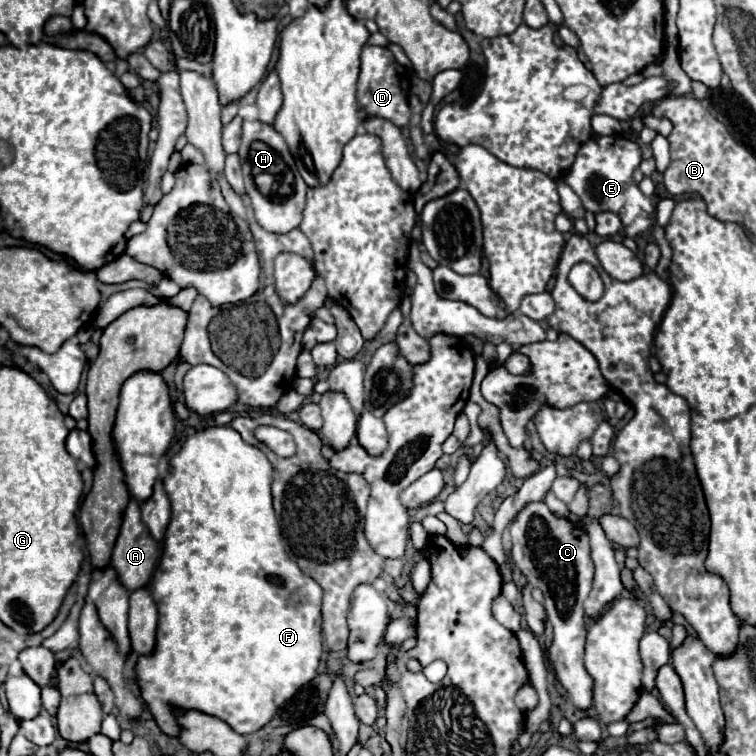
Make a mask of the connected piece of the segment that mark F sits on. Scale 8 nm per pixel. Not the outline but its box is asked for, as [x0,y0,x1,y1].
[136,426,322,736]

